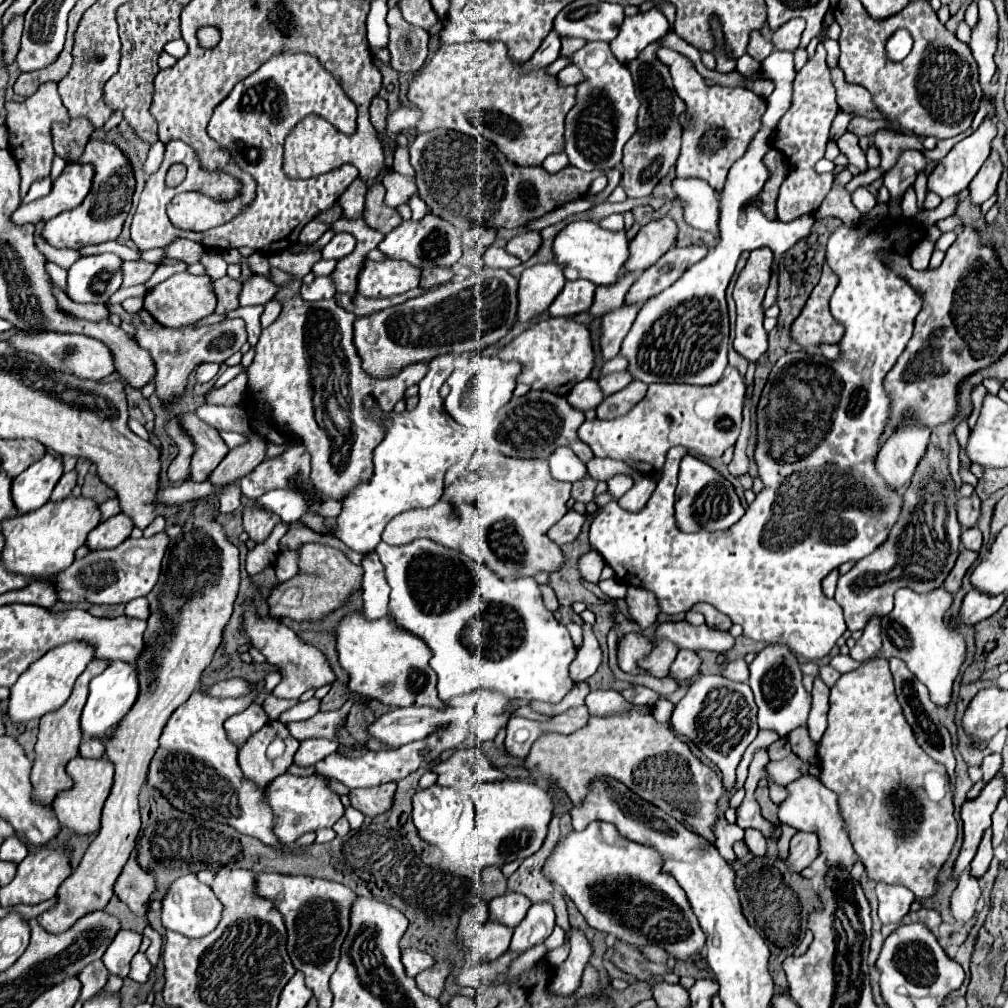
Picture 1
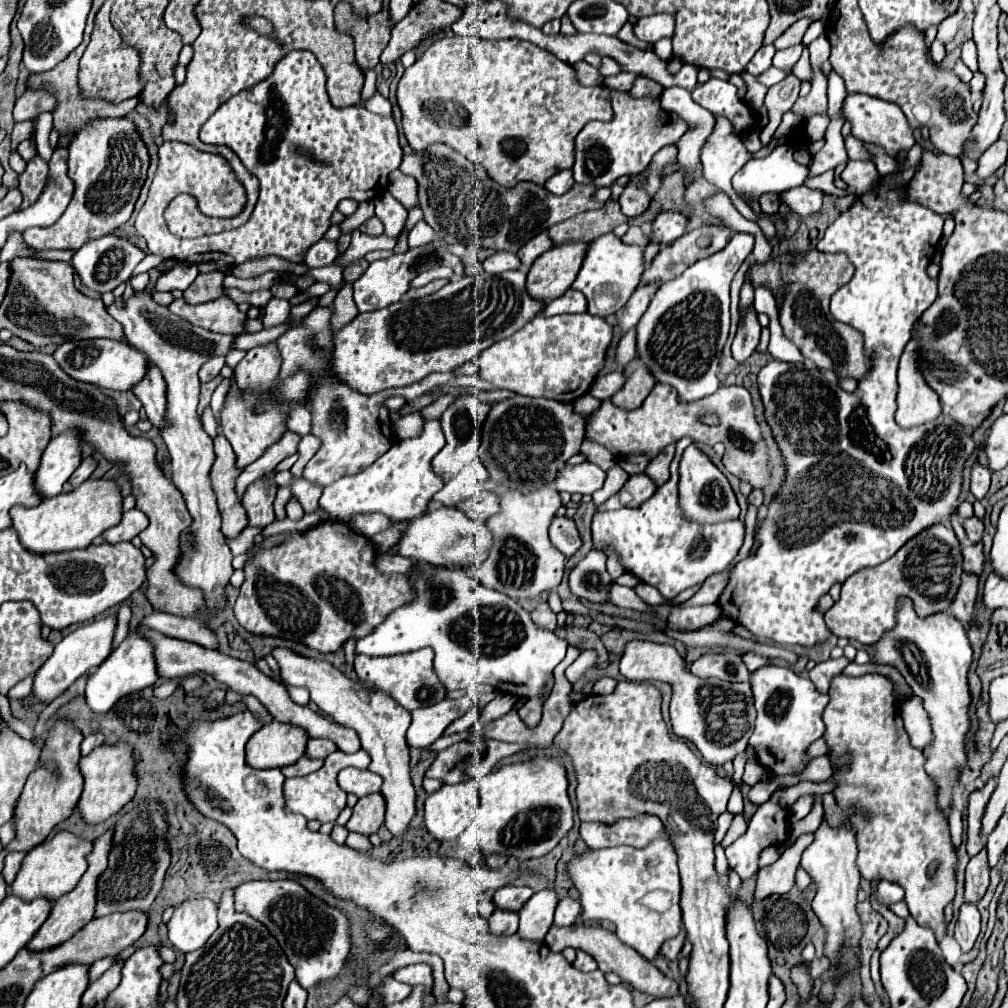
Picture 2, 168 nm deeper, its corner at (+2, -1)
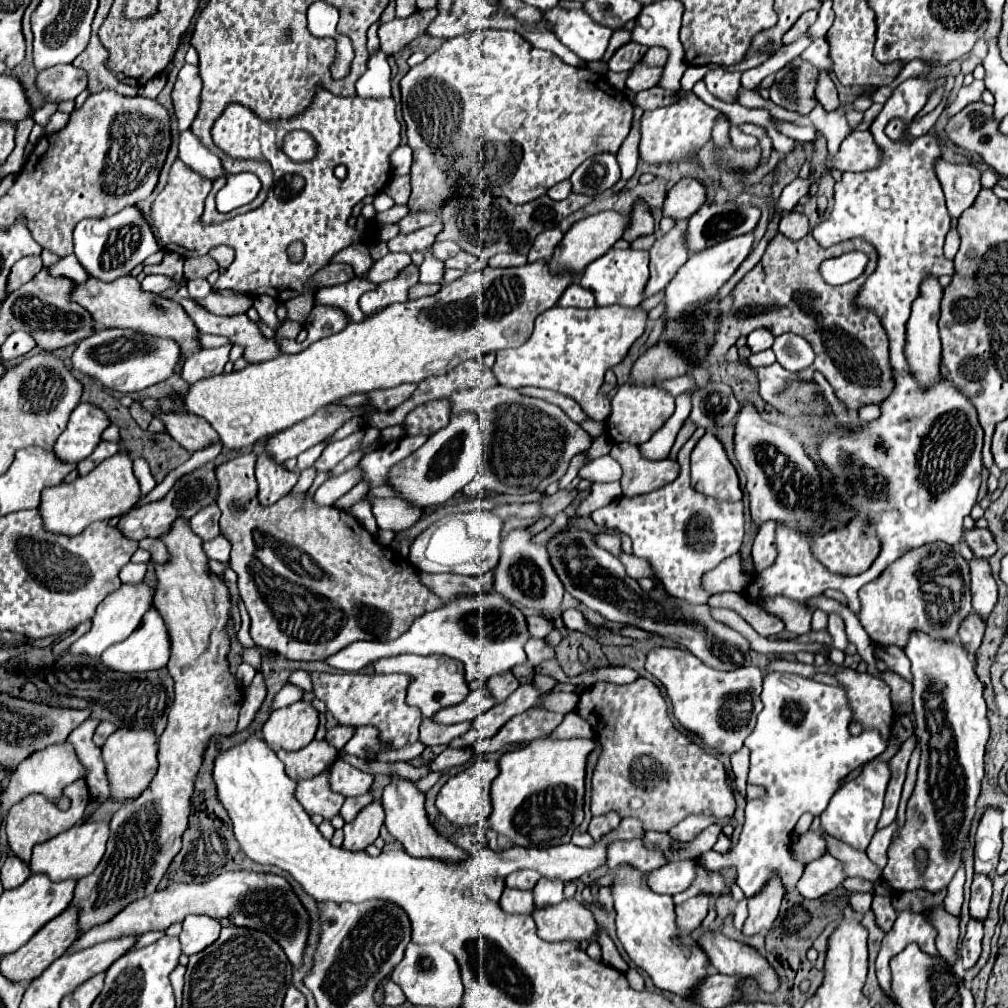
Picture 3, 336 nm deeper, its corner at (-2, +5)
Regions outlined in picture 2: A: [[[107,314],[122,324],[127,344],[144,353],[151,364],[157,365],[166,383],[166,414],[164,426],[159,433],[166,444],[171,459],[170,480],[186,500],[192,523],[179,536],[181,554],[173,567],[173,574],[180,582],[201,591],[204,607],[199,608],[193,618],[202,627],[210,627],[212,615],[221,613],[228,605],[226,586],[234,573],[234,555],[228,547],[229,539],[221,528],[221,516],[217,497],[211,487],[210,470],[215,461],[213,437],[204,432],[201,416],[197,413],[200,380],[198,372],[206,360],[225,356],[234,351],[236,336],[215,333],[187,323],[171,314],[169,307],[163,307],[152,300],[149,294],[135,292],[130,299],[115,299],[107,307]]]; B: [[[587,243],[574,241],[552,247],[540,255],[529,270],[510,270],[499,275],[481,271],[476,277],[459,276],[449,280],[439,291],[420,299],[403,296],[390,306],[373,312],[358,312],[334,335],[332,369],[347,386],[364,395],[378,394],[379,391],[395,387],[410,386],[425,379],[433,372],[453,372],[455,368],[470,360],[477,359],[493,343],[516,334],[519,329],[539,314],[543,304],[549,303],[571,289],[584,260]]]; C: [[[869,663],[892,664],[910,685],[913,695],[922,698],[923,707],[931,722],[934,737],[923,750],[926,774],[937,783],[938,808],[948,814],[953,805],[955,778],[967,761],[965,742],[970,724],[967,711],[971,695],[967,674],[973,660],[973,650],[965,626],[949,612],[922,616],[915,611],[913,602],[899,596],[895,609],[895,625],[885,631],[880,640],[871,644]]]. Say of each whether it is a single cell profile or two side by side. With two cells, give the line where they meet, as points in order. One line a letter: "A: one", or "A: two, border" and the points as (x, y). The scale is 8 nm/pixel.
A: one
B: two, border (526, 271), (525, 290), (534, 299), (543, 303)
C: one

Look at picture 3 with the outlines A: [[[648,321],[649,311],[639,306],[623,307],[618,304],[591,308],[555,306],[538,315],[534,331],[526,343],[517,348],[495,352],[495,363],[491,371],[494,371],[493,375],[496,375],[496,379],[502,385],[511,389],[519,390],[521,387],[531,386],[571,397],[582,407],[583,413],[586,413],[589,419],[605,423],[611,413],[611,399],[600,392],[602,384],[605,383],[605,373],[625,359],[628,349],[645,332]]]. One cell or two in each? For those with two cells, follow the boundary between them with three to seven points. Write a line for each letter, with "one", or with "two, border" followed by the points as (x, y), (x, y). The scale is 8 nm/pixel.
A: one

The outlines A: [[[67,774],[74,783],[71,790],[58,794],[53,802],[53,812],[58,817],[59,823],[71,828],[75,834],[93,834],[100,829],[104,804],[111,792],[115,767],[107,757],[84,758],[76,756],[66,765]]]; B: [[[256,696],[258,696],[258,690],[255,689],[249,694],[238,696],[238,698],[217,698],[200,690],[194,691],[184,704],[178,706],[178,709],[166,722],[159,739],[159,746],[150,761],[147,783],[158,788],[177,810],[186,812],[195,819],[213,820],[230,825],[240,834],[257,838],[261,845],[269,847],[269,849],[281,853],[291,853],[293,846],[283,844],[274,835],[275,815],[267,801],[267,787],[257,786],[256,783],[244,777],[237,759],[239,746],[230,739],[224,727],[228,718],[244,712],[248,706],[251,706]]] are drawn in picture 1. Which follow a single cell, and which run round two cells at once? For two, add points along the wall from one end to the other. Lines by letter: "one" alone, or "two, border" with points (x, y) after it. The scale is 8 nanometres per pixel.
A: one
B: one

